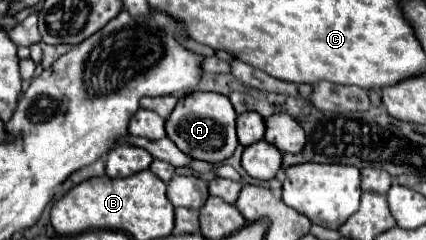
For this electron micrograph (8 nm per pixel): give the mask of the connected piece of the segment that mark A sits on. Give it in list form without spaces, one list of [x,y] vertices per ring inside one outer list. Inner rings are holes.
[[[190,93],[178,101],[170,117],[166,119],[166,135],[176,143],[176,147],[190,155],[192,159],[202,159],[208,163],[226,161],[236,145],[236,111],[226,95],[220,93]]]

